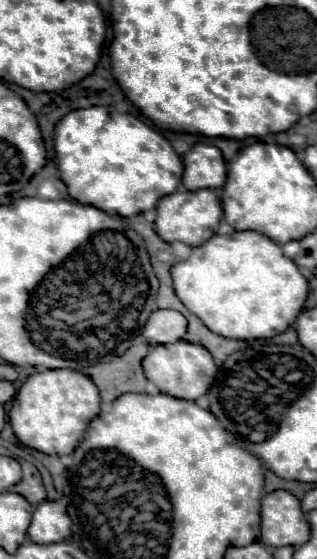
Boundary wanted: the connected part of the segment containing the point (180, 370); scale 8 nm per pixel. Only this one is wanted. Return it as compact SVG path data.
M177 341L173 345L155 345L143 359L145 377L161 391L179 399L195 401L205 395L217 375L217 367L213 363L211 353L203 345L193 345L189 341Z

